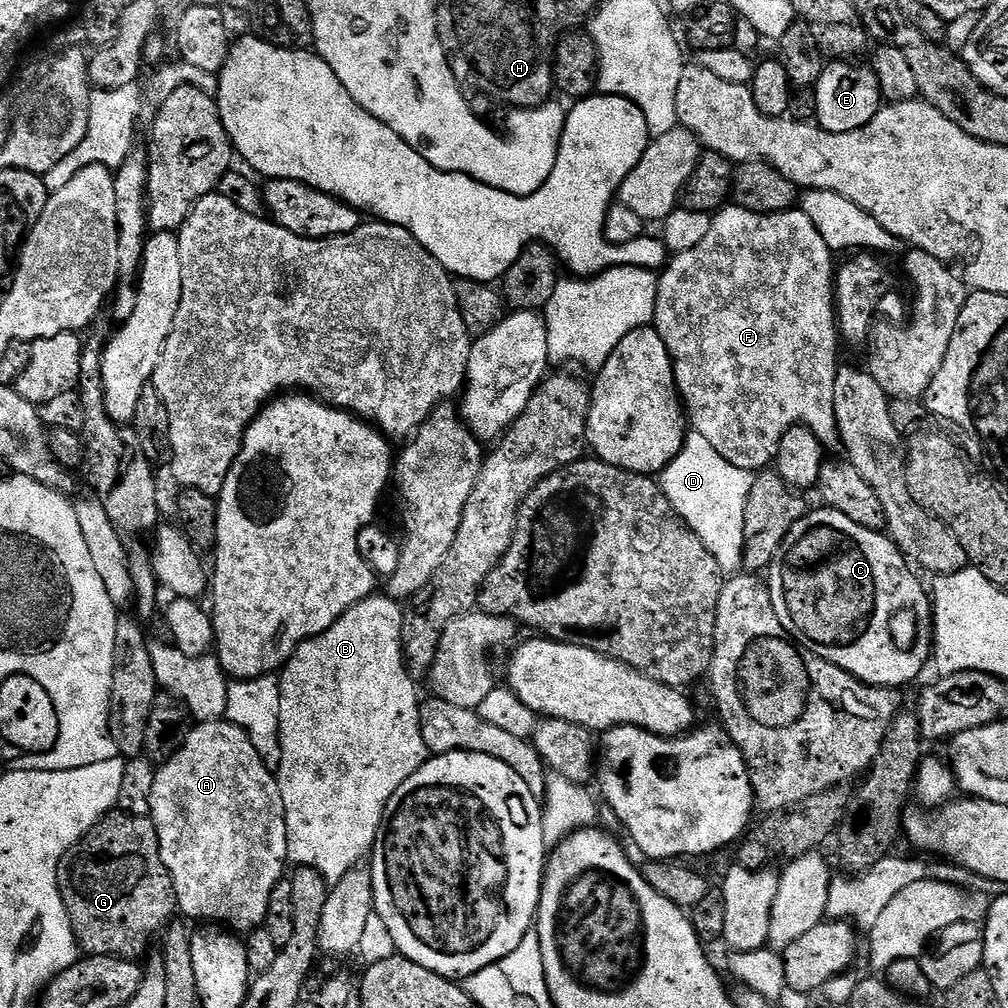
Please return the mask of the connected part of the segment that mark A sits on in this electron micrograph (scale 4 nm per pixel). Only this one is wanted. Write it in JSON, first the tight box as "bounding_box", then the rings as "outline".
{"bounding_box":[150,719,289,934],"outline":[[[227,719],[210,720],[200,722],[193,727],[192,733],[186,738],[186,742],[173,754],[165,764],[159,765],[156,777],[154,778],[154,794],[150,798],[152,807],[151,819],[156,827],[156,833],[160,839],[160,853],[162,862],[166,862],[166,870],[172,879],[172,885],[176,891],[176,902],[181,913],[185,912],[192,920],[213,920],[213,925],[225,924],[228,930],[235,930],[240,934],[247,934],[263,925],[268,907],[272,901],[274,886],[278,886],[280,880],[285,879],[284,864],[289,863],[288,858],[288,835],[286,834],[286,818],[282,806],[282,790],[276,781],[276,772],[270,770],[269,765],[254,750],[254,742],[246,732],[243,732],[237,724]]]}

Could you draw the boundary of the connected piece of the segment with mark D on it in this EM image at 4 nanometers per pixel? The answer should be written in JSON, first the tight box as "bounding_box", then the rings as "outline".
{"bounding_box":[658,431,753,574],"outline":[[[689,431],[684,449],[658,476],[670,506],[702,538],[702,546],[718,558],[718,566],[725,574],[739,573],[744,566],[744,515],[752,478],[753,473],[726,462],[702,434],[694,431]]]}

